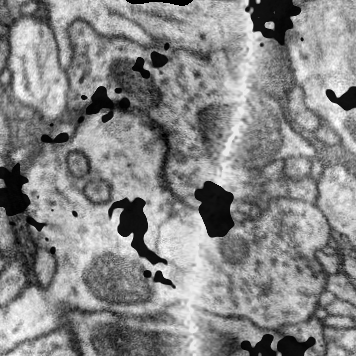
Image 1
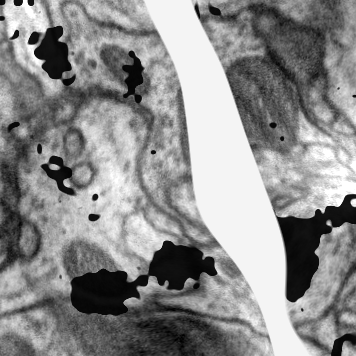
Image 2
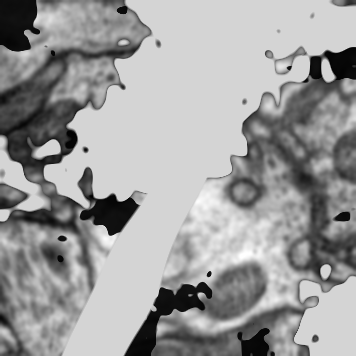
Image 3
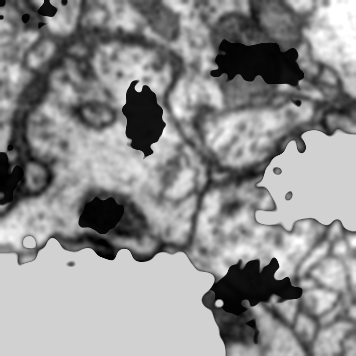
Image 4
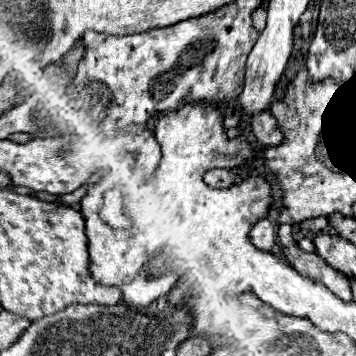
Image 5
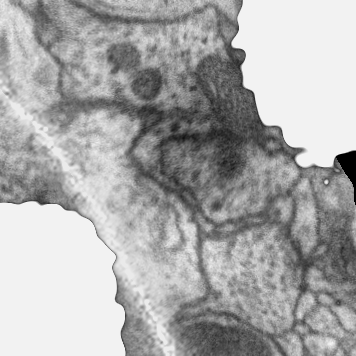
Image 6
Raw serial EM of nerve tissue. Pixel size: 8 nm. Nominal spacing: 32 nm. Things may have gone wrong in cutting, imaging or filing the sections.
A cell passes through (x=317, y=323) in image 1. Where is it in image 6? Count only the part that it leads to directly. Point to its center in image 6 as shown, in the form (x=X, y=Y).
(x=293, y=346)

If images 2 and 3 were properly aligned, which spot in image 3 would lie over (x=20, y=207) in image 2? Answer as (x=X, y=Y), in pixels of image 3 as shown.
(x=311, y=226)

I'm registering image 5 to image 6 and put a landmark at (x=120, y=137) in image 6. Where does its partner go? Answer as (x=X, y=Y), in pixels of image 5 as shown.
(x=173, y=141)

